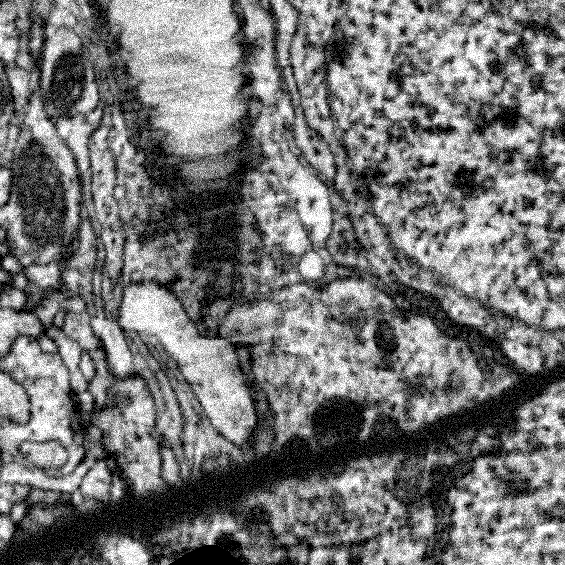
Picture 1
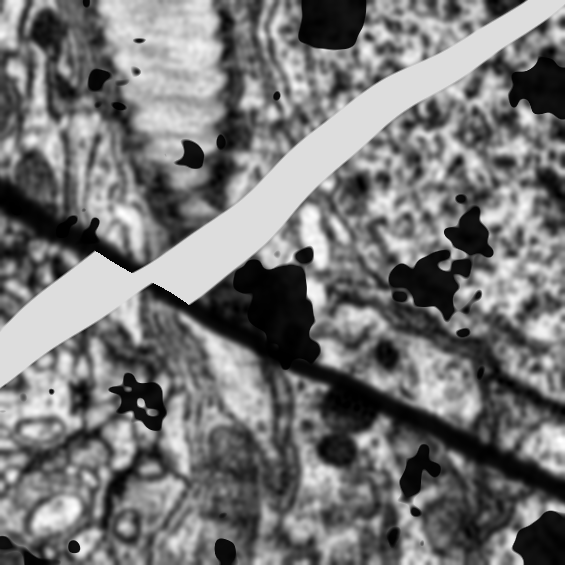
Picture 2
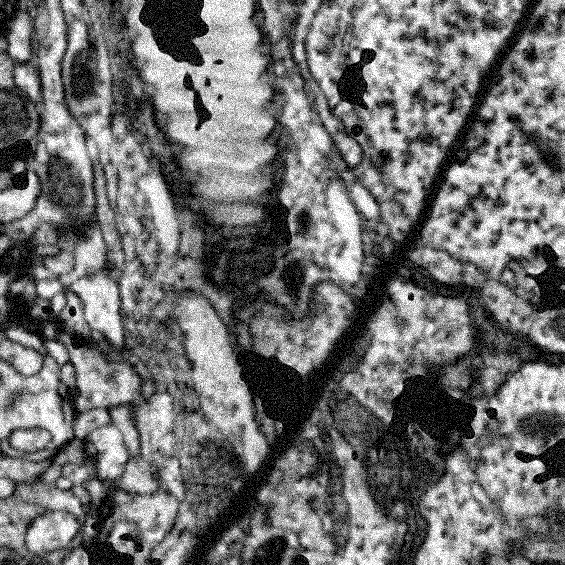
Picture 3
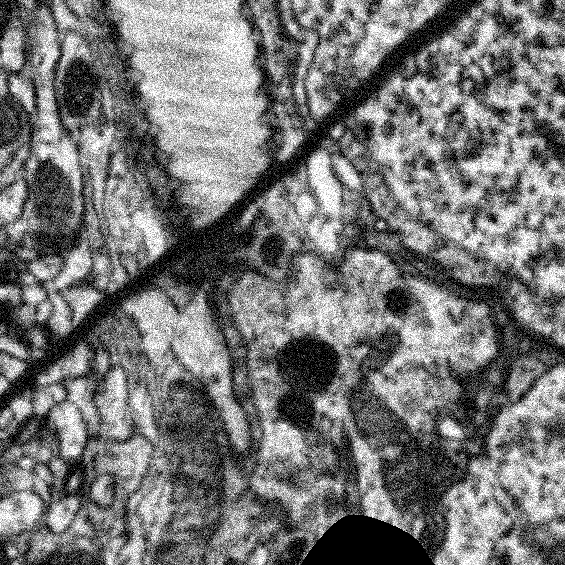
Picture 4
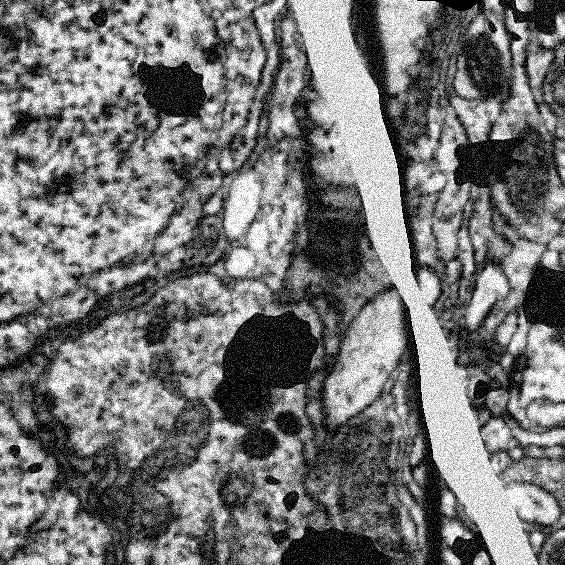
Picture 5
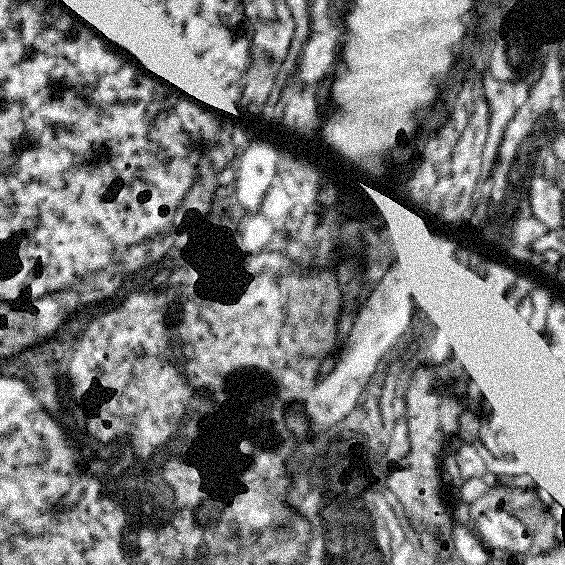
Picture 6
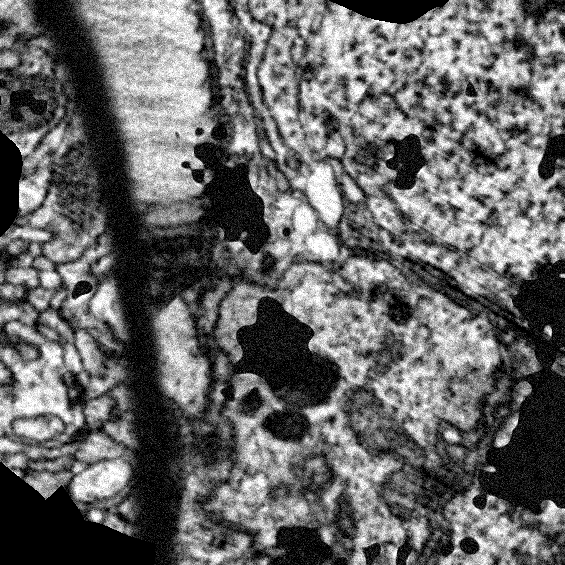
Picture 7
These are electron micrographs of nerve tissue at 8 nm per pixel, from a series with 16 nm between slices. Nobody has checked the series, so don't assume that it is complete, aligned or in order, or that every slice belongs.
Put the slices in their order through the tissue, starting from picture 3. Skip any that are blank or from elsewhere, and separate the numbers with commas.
3, 4, 2, 7, 5, 6, 1

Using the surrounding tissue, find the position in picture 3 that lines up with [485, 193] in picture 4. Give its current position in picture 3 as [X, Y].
[470, 199]

